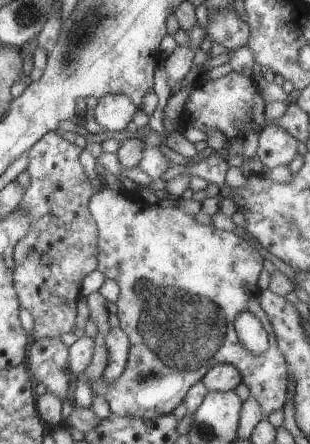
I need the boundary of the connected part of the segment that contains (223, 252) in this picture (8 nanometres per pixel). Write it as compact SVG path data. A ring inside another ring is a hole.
M109 186L93 193L88 209L98 236L96 269L105 279L115 280L119 286L119 296L114 302L116 316L129 344L121 376L111 384L105 384L99 377L88 386L92 394L103 396L111 414L139 421L169 414L183 402L189 386L201 380L209 368L219 363L232 364L240 372L249 395L261 408L263 419L271 412L282 410L287 396L287 369L277 348L273 327L259 306L260 289L256 282L263 270L263 258L252 244L233 232L213 228L211 223L198 224L193 215L177 208L176 202L173 207L163 207L158 203L137 207L133 194L117 192ZM243 311L253 314L268 334L267 350L259 356L253 356L237 338L233 322Z

